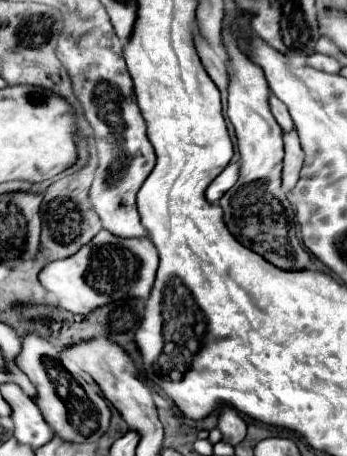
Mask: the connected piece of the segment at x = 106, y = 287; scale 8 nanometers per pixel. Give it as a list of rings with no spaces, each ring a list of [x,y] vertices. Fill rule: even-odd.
[[[101,229],[91,239],[91,243],[83,245],[75,255],[45,265],[43,271],[39,273],[39,281],[61,309],[85,315],[95,311],[97,307],[109,305],[119,299],[129,297],[147,299],[155,281],[157,263],[159,263],[157,249],[149,237],[123,239]],[[89,265],[91,265],[91,285],[87,283]]]

